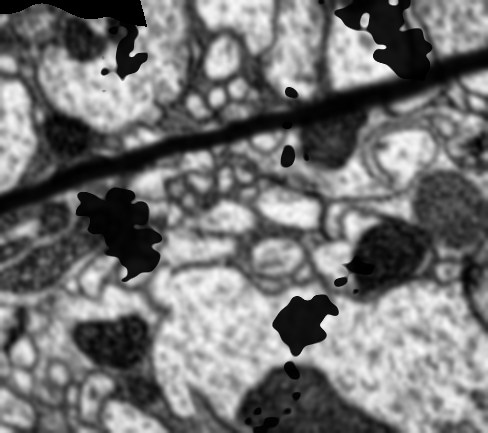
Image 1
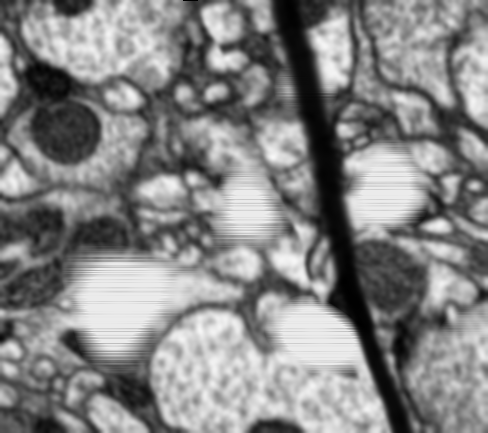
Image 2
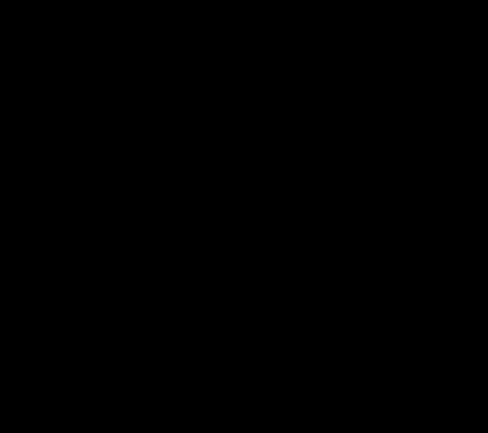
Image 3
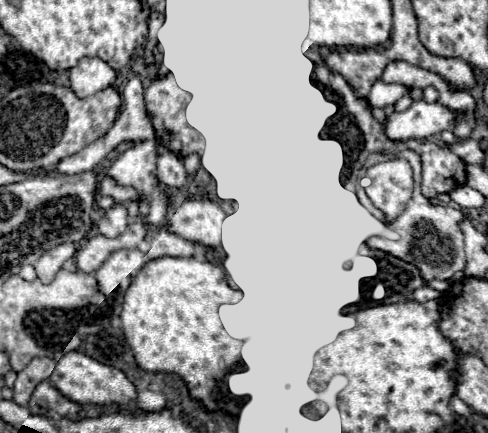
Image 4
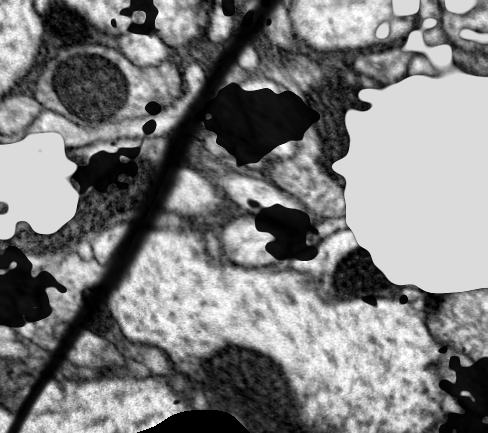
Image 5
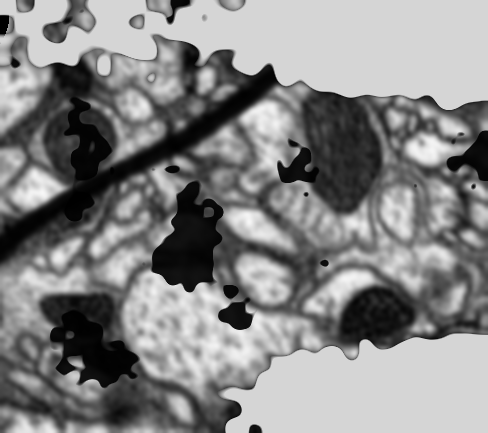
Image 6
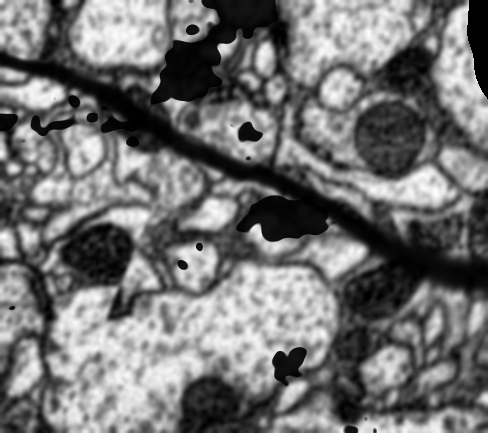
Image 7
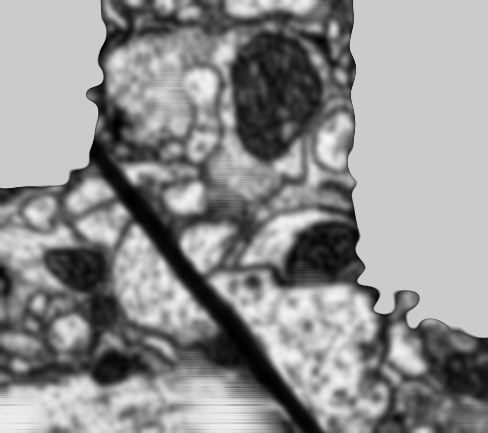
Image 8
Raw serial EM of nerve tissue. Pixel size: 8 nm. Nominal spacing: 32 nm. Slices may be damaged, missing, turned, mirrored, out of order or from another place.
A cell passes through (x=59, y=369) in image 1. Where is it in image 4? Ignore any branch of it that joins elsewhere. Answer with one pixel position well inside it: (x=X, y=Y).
(x=0, y=366)

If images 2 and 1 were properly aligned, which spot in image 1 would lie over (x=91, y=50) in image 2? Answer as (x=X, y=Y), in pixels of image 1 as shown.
(x=105, y=95)

